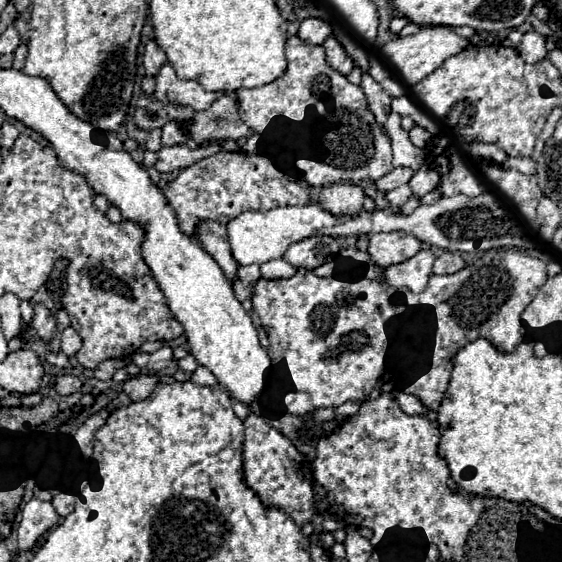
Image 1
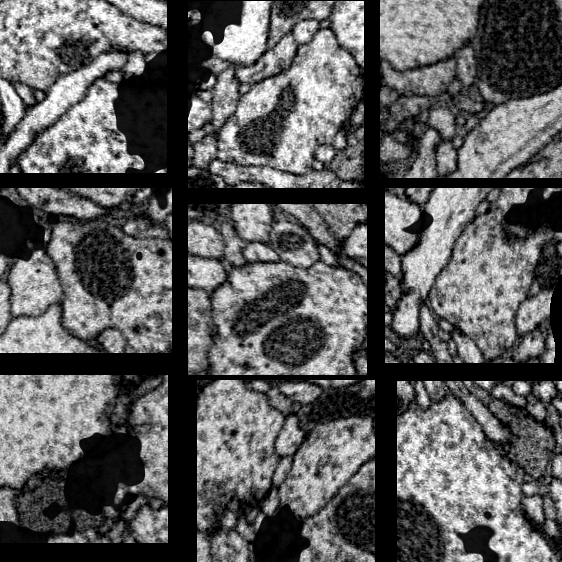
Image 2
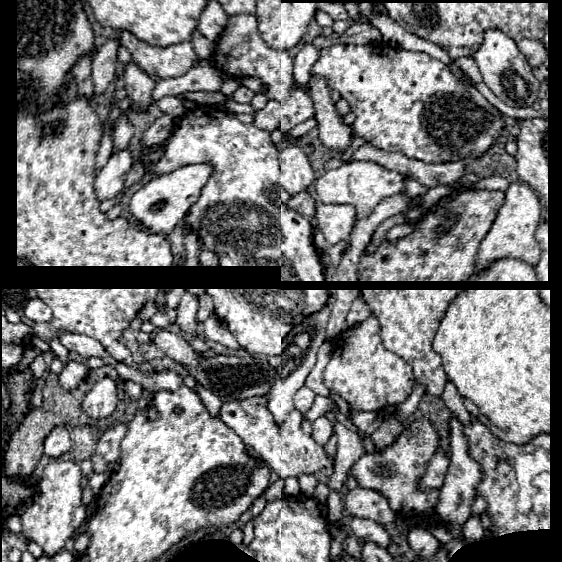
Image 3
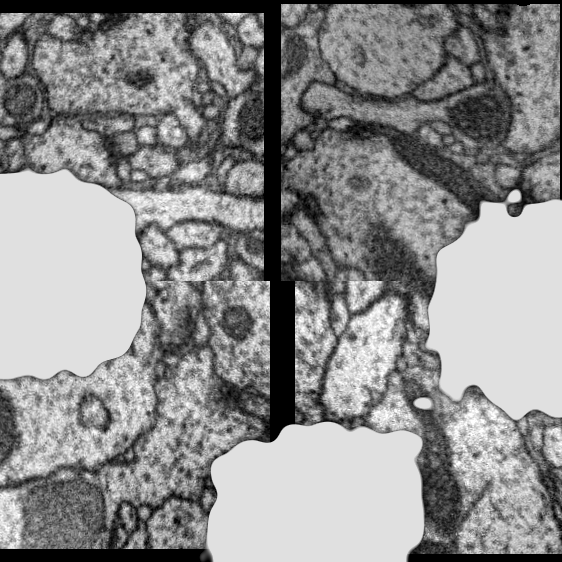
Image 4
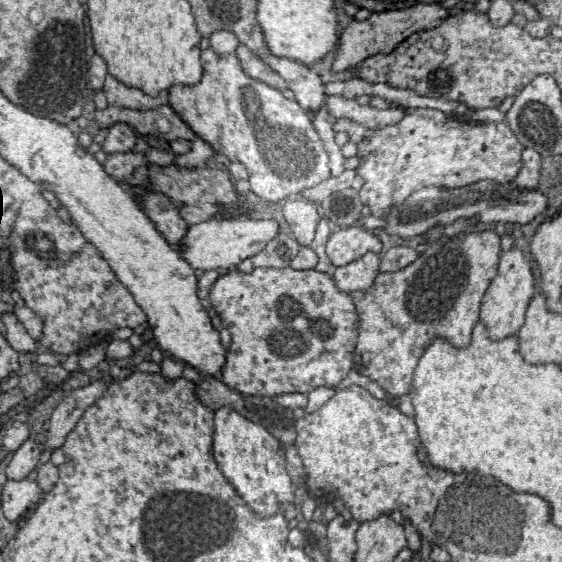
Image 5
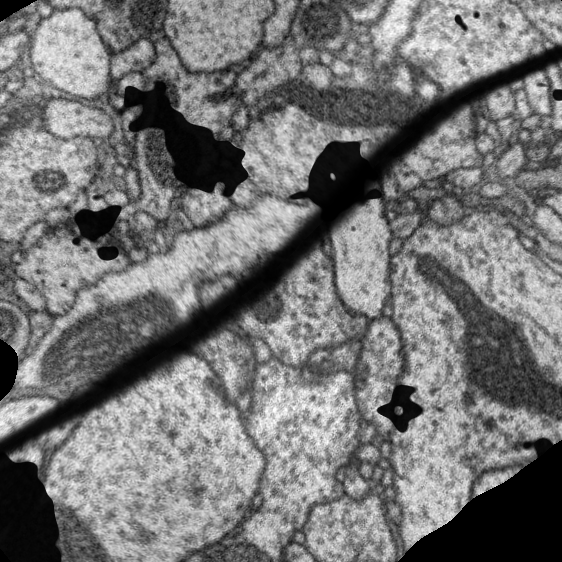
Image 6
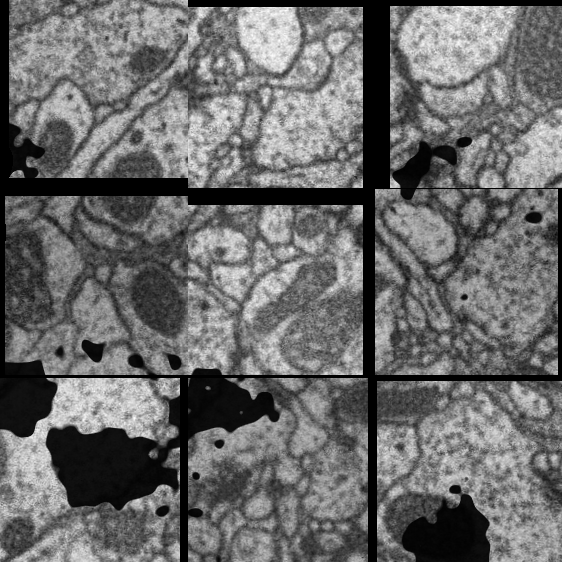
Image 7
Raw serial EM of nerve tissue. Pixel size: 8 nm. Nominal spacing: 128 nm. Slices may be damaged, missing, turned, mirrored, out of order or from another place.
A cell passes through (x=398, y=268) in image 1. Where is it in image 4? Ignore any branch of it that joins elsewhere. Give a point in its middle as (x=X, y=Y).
(x=161, y=251)

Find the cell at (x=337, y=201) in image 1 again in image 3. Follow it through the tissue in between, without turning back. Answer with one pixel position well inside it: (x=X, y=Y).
(x=293, y=172)

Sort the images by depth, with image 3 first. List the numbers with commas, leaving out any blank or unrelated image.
3, 7, 2, 5, 1, 6, 4

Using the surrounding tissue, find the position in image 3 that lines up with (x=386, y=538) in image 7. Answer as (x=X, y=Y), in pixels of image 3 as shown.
(x=264, y=491)

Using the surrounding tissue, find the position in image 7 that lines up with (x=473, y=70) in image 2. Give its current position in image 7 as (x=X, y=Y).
(x=507, y=79)

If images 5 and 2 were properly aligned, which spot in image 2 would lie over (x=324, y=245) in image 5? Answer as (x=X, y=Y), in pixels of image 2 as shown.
(x=230, y=239)

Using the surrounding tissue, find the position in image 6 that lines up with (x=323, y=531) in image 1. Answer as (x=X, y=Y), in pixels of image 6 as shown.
(x=376, y=455)

